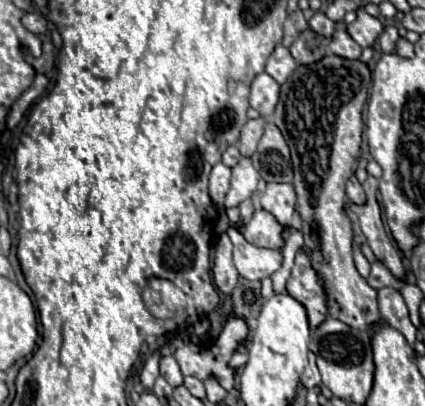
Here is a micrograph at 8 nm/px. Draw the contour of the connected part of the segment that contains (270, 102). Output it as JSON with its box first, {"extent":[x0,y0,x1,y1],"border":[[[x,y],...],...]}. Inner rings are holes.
{"extent":[249,73,281,119],"border":[[[259,73],[251,83],[251,95],[249,95],[251,107],[255,107],[261,117],[269,119],[279,101],[279,89],[281,85],[271,75]]]}

